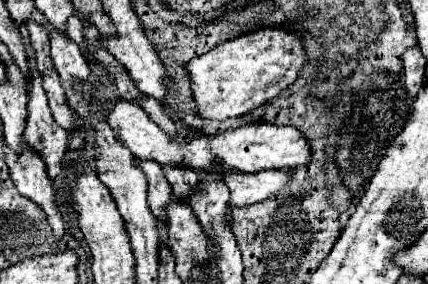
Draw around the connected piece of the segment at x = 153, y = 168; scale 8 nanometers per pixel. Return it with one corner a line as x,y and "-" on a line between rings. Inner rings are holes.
135,158
135,164
147,176
147,184
149,184
149,188
147,188
147,200
149,200
149,206
151,206
153,214
159,220
165,220
163,208
171,200
171,184
167,182
167,178
163,174
163,168
159,164
153,164
153,160
137,160

